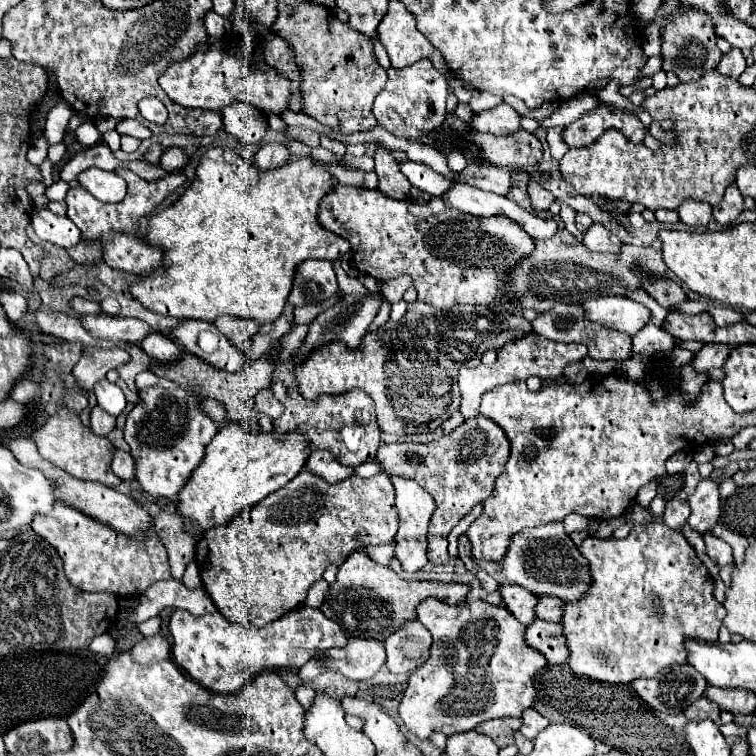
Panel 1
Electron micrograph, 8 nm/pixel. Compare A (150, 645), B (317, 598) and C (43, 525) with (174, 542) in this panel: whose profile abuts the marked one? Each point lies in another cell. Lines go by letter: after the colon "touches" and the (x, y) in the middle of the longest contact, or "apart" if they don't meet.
A: apart
B: apart
C: touches (164, 548)

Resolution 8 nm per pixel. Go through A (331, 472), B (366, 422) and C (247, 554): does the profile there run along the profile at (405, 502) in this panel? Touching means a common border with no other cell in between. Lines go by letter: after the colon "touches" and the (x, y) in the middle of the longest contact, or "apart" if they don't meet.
A: apart
B: apart
C: touches (396, 507)

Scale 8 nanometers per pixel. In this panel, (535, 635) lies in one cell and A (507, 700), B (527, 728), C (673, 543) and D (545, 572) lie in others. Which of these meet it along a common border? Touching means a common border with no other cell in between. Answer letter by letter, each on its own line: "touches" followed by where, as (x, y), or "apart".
A: touches (532, 647)
B: apart
C: touches (565, 642)
D: apart

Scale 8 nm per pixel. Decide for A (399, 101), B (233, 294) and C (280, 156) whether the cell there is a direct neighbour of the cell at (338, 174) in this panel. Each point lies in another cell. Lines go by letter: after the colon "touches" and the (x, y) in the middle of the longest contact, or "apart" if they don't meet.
A: apart
B: touches (330, 174)
C: apart

